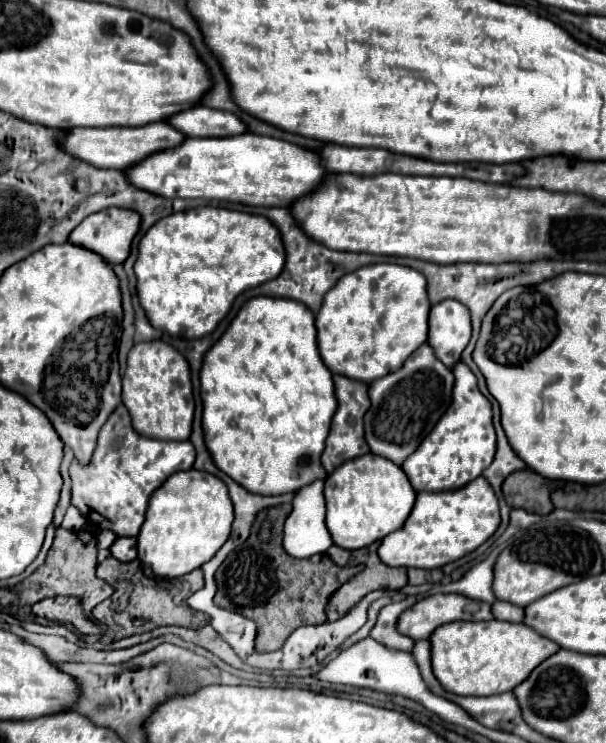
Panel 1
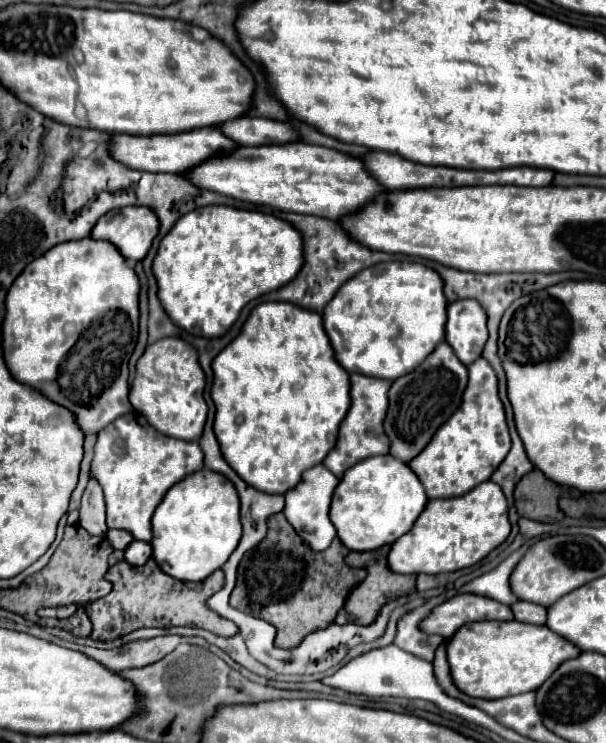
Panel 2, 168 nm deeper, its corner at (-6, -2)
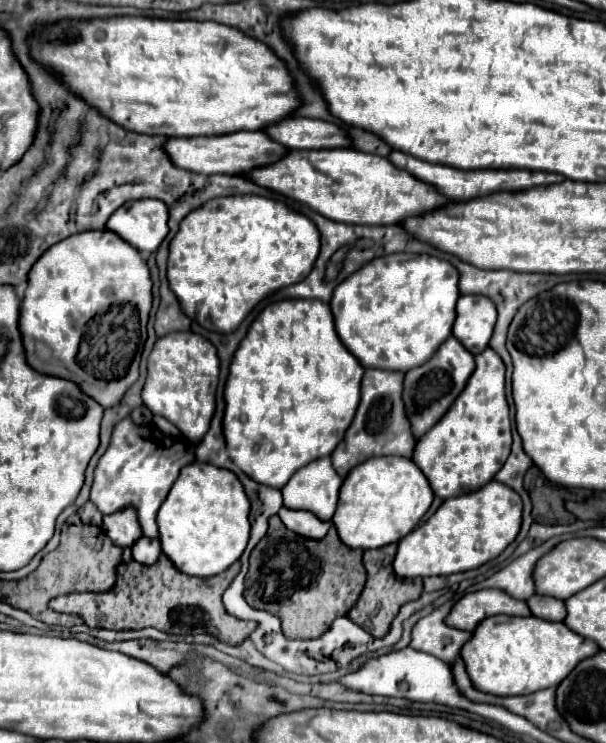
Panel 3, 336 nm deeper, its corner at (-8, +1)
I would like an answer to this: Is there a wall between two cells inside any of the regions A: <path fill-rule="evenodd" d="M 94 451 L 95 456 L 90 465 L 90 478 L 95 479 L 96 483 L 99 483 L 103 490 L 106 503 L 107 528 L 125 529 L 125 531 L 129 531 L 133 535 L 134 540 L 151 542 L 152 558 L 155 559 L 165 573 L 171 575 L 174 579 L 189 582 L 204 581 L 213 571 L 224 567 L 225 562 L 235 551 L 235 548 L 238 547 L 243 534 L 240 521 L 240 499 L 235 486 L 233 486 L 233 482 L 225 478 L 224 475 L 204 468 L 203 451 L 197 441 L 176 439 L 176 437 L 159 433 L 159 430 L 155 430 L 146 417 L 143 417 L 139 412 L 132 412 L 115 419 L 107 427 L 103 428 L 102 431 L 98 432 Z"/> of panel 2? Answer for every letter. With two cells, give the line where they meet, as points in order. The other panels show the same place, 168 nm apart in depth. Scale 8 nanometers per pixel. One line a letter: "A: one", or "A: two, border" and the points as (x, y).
A: two, border (204, 468), (195, 470), (179, 480), (162, 497), (154, 509), (151, 518), (151, 541)

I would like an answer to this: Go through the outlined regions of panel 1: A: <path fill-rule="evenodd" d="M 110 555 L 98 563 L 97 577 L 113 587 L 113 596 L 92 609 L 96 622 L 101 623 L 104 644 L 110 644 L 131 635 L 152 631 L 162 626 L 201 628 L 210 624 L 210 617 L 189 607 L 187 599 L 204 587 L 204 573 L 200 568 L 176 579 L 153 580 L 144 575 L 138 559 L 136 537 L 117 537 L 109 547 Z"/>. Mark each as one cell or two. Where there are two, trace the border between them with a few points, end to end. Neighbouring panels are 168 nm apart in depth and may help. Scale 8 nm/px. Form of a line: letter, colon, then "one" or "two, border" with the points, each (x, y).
A: two, border (111, 556), (121, 561), (137, 558)

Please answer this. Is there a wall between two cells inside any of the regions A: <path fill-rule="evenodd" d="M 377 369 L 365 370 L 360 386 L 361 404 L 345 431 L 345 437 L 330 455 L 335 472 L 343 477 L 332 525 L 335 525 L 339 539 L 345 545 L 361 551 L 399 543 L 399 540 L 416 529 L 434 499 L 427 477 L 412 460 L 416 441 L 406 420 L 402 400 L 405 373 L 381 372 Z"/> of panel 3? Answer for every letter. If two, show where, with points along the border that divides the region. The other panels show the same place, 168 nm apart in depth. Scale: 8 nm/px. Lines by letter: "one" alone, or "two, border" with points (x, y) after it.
A: two, border (411, 457), (388, 454), (367, 458), (357, 464), (343, 479)

